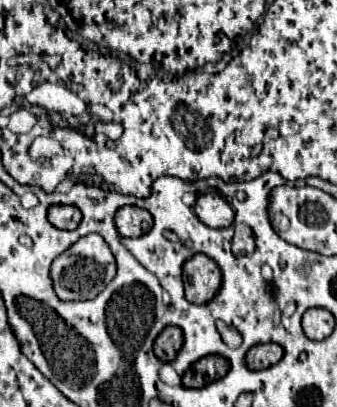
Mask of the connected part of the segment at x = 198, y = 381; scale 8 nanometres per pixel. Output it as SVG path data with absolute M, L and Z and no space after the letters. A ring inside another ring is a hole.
M207 355L189 367L189 371L183 375L181 383L183 383L183 387L205 387L205 385L221 379L223 375L227 375L227 371L229 371L229 361L225 357Z

